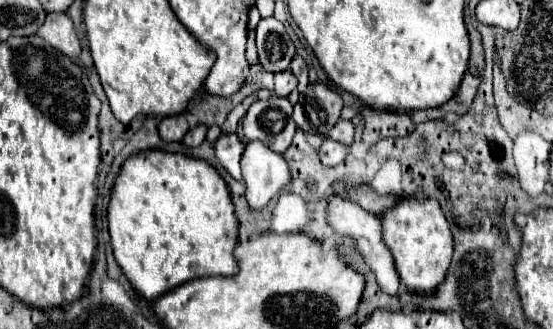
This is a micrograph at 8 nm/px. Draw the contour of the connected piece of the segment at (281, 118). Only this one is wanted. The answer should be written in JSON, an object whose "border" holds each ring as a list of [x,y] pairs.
{"border":[[[272,95],[266,101],[254,101],[244,117],[244,135],[248,141],[262,141],[276,153],[284,153],[296,133],[292,105],[288,97]]]}

